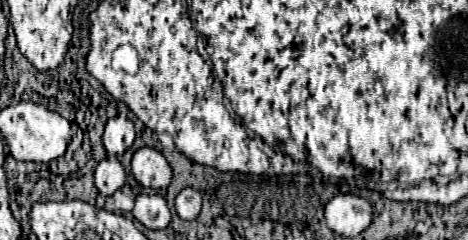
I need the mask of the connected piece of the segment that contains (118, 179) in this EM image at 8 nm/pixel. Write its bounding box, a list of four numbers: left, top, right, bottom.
[94,159,126,197]

